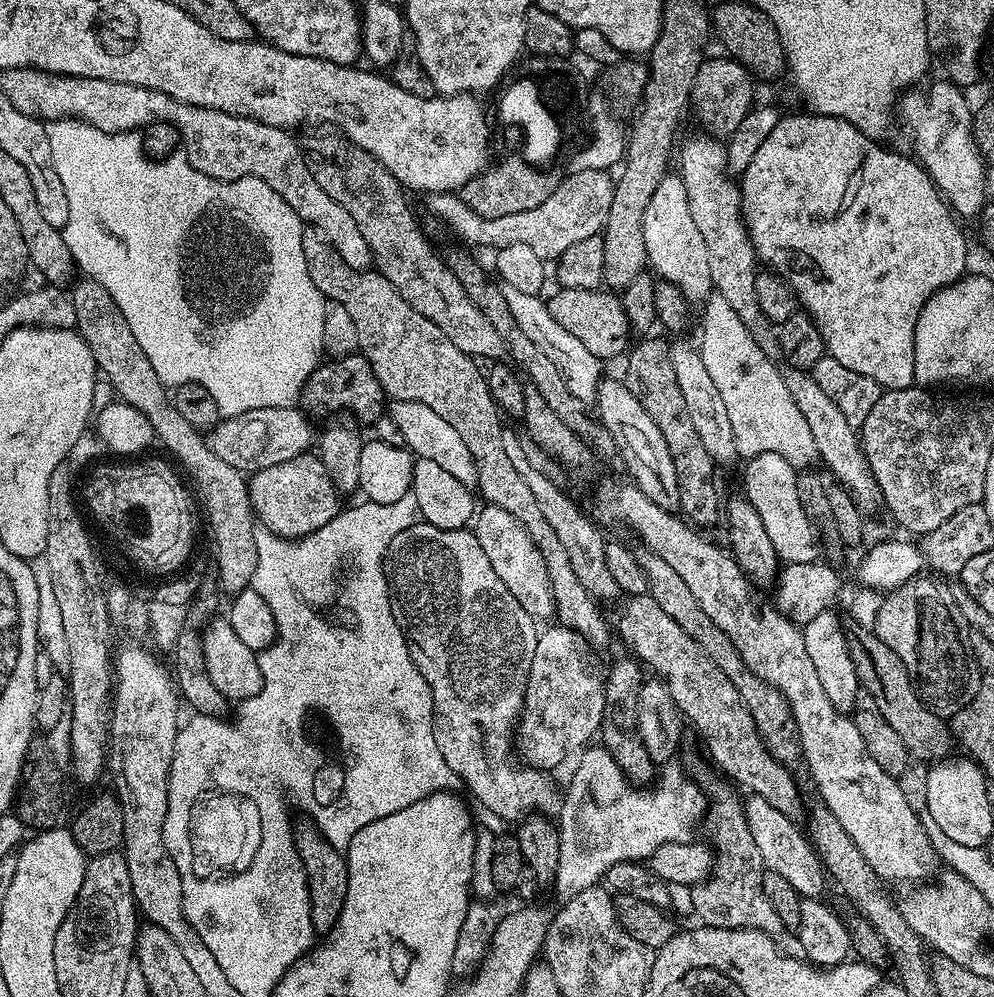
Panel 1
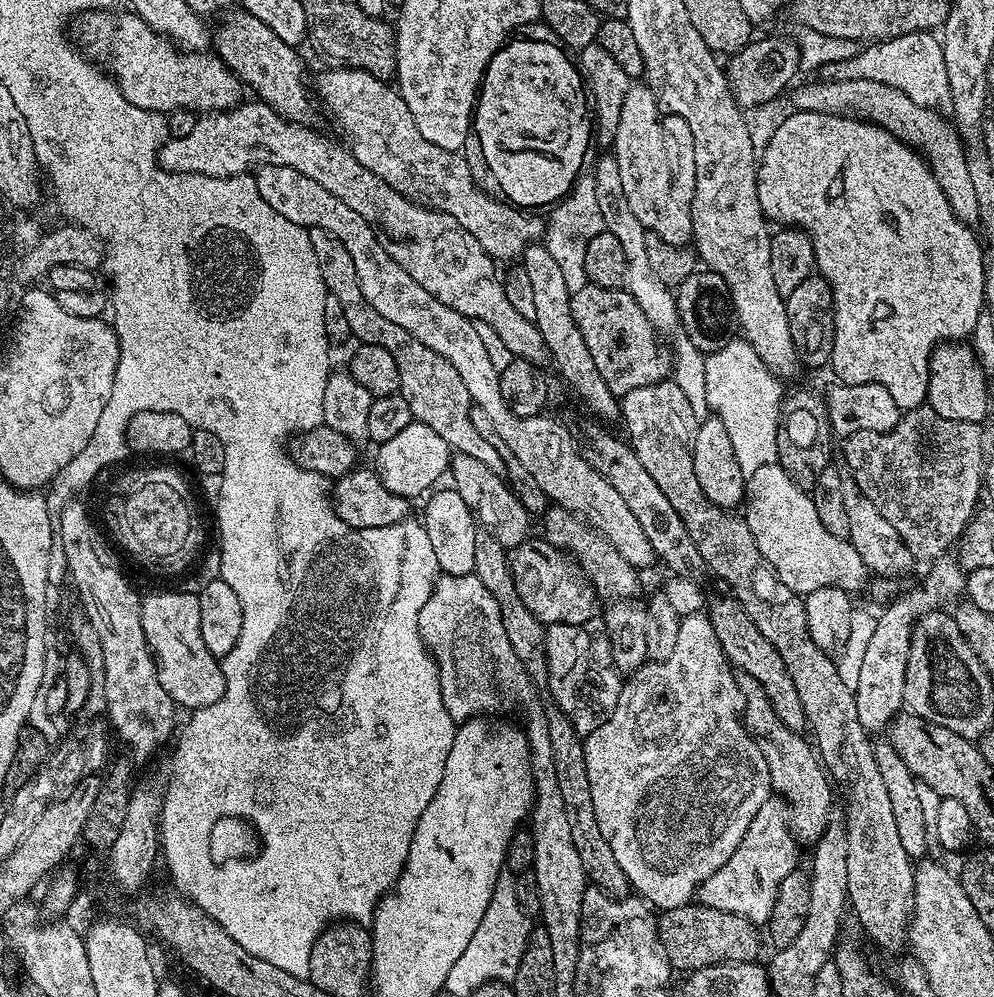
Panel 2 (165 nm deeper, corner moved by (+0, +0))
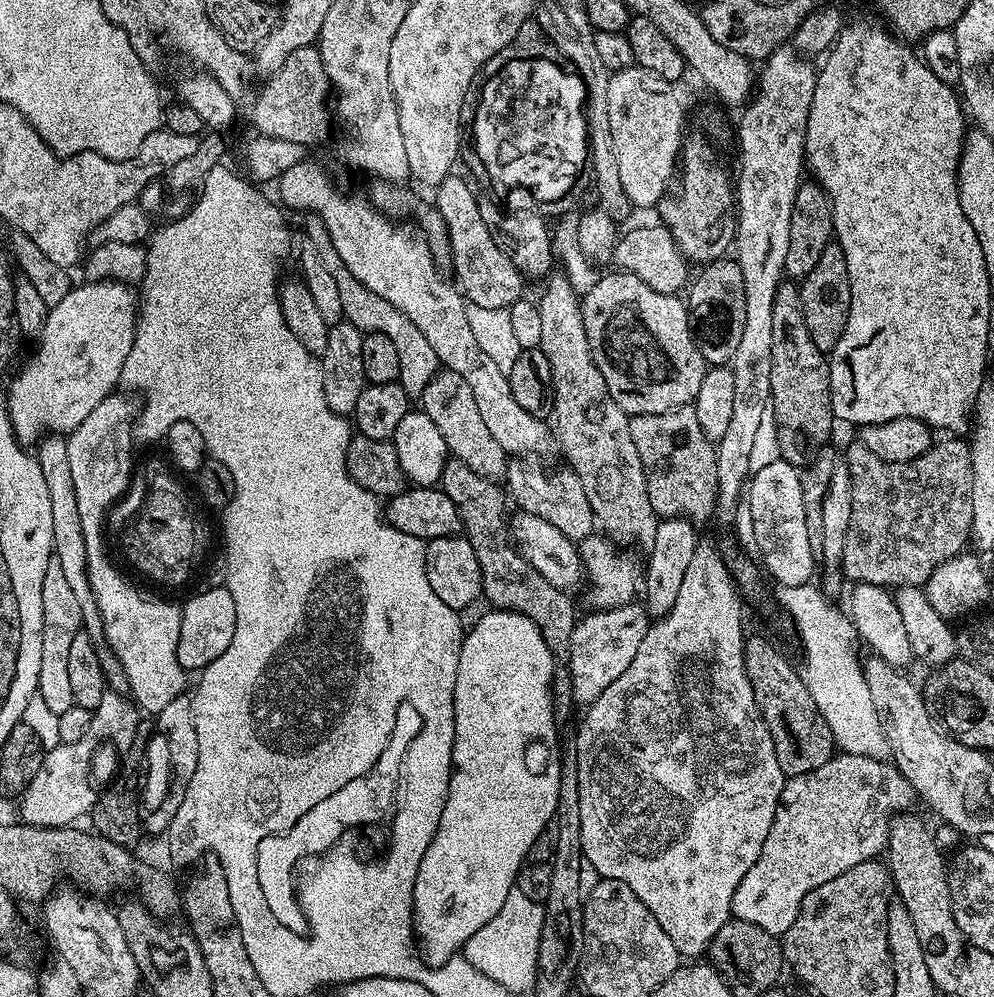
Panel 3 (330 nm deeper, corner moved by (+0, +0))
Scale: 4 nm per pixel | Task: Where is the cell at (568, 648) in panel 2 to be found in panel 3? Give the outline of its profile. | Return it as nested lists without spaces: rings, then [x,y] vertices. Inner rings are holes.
[[[640,602],[618,606],[609,612],[592,610],[587,614],[585,620],[577,619],[570,634],[570,682],[572,702],[576,706],[587,706],[602,698],[602,690],[634,662],[634,654],[638,654],[638,646],[642,646],[642,638],[650,627],[648,609]]]

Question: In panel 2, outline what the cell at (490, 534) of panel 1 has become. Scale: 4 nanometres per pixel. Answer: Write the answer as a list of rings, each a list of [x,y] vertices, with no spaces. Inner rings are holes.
[[[531,542],[519,544],[511,549],[508,565],[514,578],[514,586],[526,608],[538,618],[538,622],[549,624],[584,624],[593,619],[598,597],[587,580],[578,579],[575,567],[567,559],[559,560],[556,556],[547,556],[539,552]],[[565,560],[565,561],[564,561]],[[568,564],[569,568],[568,568]],[[576,576],[577,580],[576,581]]]

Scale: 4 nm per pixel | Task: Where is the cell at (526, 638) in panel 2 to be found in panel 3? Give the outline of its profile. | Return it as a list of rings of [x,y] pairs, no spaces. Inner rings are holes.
[[[449,458],[438,487],[446,494],[446,498],[450,498],[450,502],[454,502],[463,535],[468,537],[470,546],[474,546],[474,555],[480,567],[483,599],[488,599],[493,609],[517,612],[538,626],[542,642],[546,642],[556,663],[552,675],[552,703],[556,705],[557,717],[564,718],[574,708],[570,682],[570,634],[576,625],[578,613],[568,597],[571,595],[565,589],[555,588],[546,582],[546,578],[542,578],[542,574],[538,574],[538,570],[526,562],[516,547],[510,531],[510,512],[504,509],[505,493],[497,481],[482,478],[462,461]]]

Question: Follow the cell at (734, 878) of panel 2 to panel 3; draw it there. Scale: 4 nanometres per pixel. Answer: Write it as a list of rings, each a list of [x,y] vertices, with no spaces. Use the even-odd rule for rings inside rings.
[[[833,754],[826,766],[818,766],[818,770],[810,770],[810,774],[785,779],[770,834],[766,834],[766,842],[762,842],[762,852],[734,890],[732,916],[766,930],[766,934],[783,937],[800,913],[802,902],[810,890],[818,890],[822,882],[838,878],[838,874],[846,874],[846,870],[862,862],[875,860],[885,851],[888,823],[893,816],[907,813],[912,800],[914,793],[910,782],[895,765],[869,756]]]

